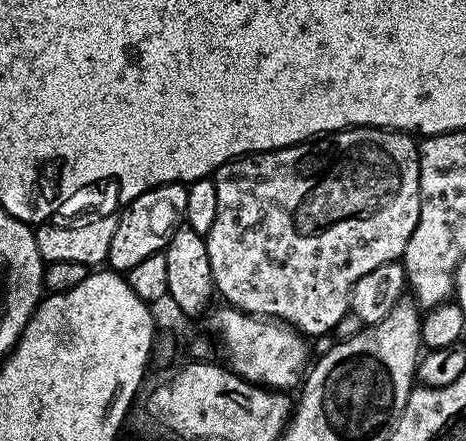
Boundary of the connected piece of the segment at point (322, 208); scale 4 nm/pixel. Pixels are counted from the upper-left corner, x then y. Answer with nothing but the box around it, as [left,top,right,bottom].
[207,128,419,337]

